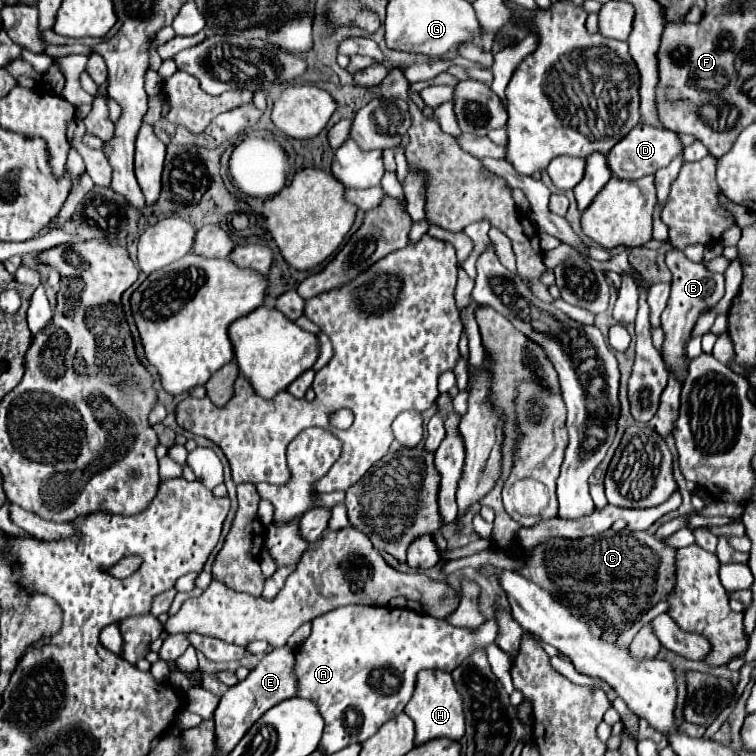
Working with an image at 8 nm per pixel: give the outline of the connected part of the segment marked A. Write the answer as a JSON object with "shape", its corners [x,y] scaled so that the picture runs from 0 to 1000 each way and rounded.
{"shape":[[[460,800],[418,816],[413,821],[410,843],[389,858],[392,866],[389,896],[394,903],[392,922],[415,927],[421,943],[429,951],[429,970],[426,970],[426,983],[421,983],[421,993],[444,996],[460,988],[463,983],[484,980],[503,964],[505,956],[511,956],[513,951],[534,940],[534,933],[545,922],[553,888],[582,885],[595,890],[632,856],[651,853],[656,848],[656,840],[659,840],[656,821],[643,821],[638,824],[638,829],[619,835],[616,829],[595,827],[590,819],[577,819],[553,808],[521,806],[521,803],[511,806],[511,803]]]}

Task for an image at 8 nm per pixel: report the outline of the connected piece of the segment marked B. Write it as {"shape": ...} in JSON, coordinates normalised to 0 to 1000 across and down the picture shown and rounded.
{"shape":[[[944,321],[944,324],[934,327],[931,329],[931,343],[926,348],[910,345],[902,332],[881,335],[881,351],[889,358],[889,388],[886,388],[881,409],[876,411],[876,433],[878,433],[878,440],[881,440],[876,470],[892,485],[892,491],[899,501],[905,501],[905,496],[907,496],[907,480],[902,480],[905,451],[910,448],[910,443],[913,443],[915,433],[921,430],[921,422],[929,417],[929,411],[934,406],[947,403],[958,390],[958,364],[942,361],[934,353],[934,348],[942,345],[944,340],[950,340],[950,337],[955,337],[955,324],[952,321]]]}

